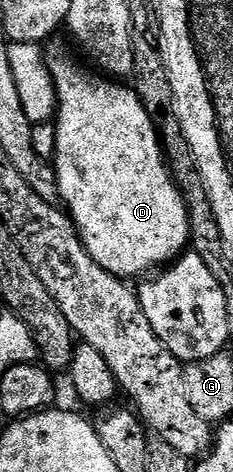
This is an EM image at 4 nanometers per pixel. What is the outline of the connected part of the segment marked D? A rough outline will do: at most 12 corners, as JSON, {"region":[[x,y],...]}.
{"region":[[45,58],[57,195],[124,281],[188,250],[134,86]]}

